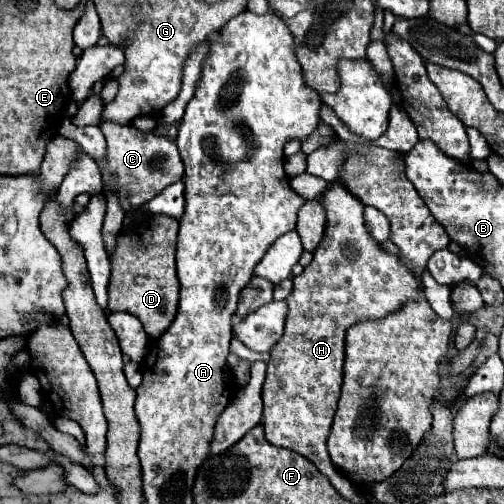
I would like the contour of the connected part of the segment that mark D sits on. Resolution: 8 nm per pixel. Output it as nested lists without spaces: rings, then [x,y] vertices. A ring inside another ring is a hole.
[[[151,219],[117,235],[117,247],[111,257],[109,309],[127,311],[137,317],[151,339],[159,339],[173,323],[179,307],[179,281],[175,271],[177,219]]]

